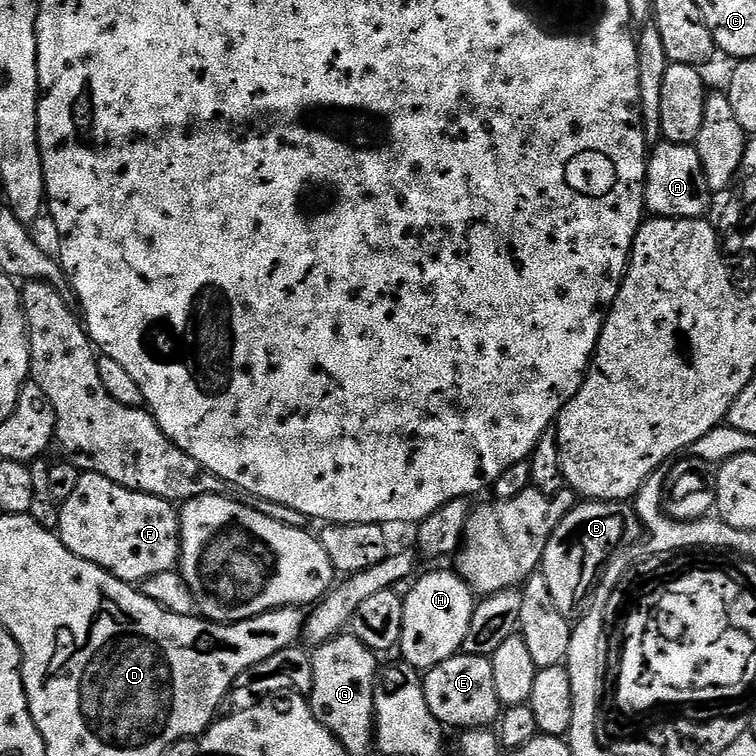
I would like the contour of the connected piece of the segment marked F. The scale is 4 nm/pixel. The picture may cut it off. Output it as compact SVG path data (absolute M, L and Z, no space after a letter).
M81 472L74 494L59 509L61 542L78 558L94 562L122 582L136 586L154 574L173 571L180 563L180 514L173 501L123 488L97 472Z

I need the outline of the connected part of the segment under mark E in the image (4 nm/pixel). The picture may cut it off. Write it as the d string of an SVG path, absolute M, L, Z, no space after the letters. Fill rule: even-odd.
M457 654L427 669L422 676L426 706L430 714L449 729L488 728L497 723L502 711L498 690L494 690L494 666L486 656ZM449 724L449 725L448 725Z

